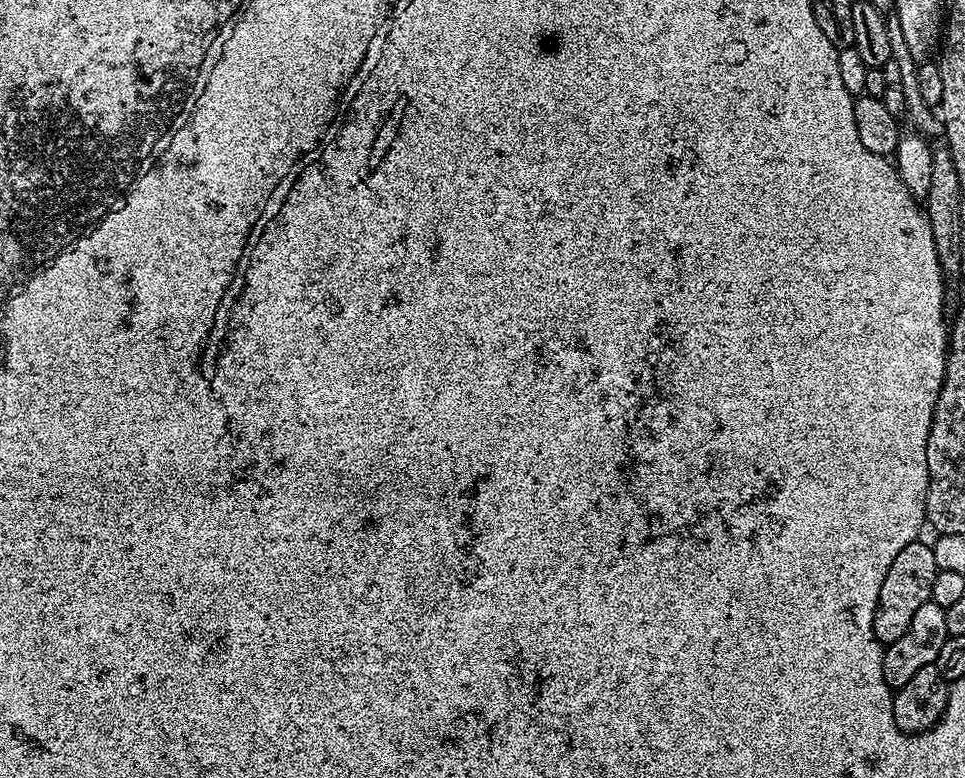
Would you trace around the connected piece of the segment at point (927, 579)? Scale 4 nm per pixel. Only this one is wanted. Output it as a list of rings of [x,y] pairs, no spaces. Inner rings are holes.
[[[917,542],[906,546],[898,558],[886,570],[886,578],[882,582],[882,590],[878,598],[878,606],[874,614],[874,634],[881,645],[887,646],[898,642],[902,634],[914,619],[918,606],[932,599],[932,587],[938,569],[934,562],[934,550],[931,543]]]

